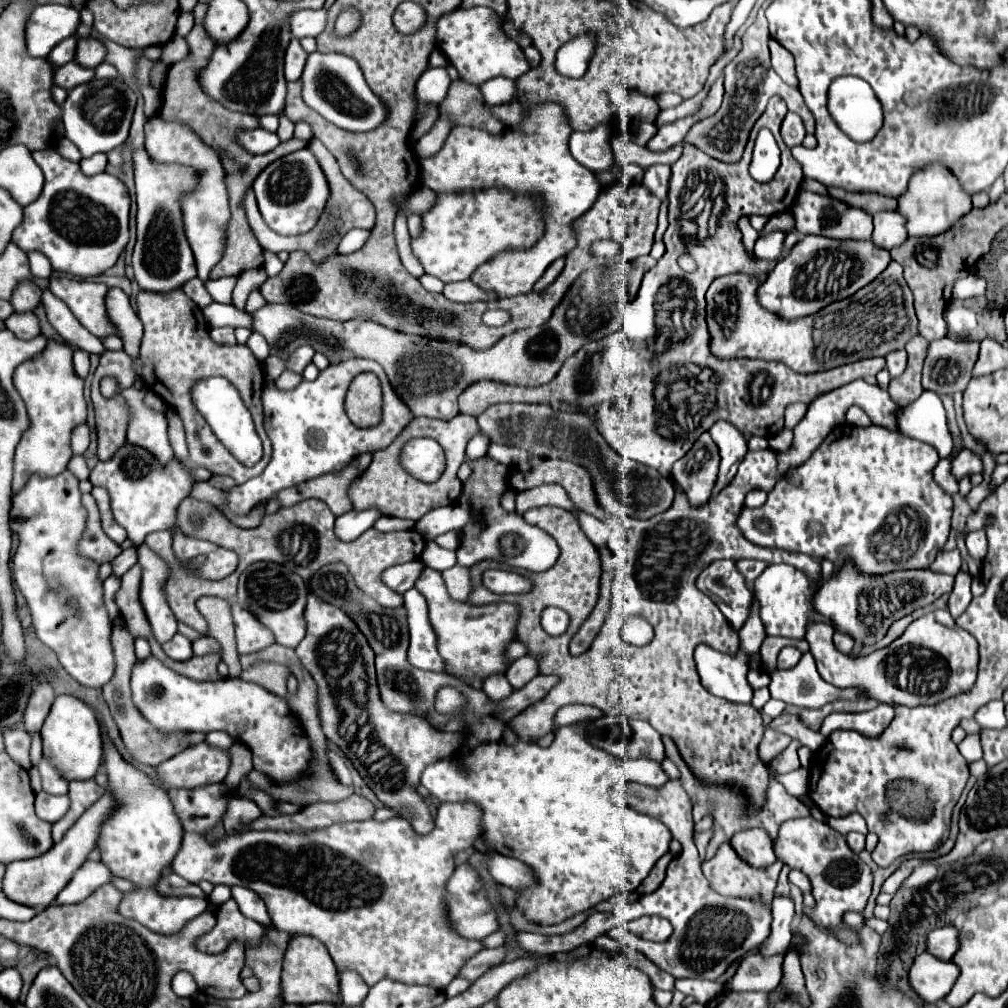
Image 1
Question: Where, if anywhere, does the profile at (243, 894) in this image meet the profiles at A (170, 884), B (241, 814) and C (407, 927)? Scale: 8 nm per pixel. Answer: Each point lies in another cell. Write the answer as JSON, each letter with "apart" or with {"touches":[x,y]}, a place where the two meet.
{"A":"apart","B":"apart","C":{"touches":[260,897]}}

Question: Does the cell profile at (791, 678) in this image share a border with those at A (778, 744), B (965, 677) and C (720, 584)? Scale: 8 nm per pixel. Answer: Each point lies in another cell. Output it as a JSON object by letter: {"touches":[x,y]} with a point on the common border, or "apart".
{"A":"apart","B":{"touches":[839,687]},"C":"apart"}

